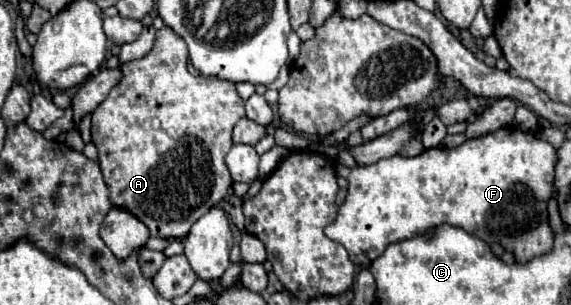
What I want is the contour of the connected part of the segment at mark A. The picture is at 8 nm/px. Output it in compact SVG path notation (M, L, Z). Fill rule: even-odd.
M166 25L156 31L150 53L142 59L122 63L120 71L122 79L92 113L92 143L98 149L98 163L110 189L110 203L138 217L150 229L150 237L184 239L190 227L210 207L218 205L232 187L224 157L232 147L232 127L244 117L244 101L230 81L190 75L188 47Z

